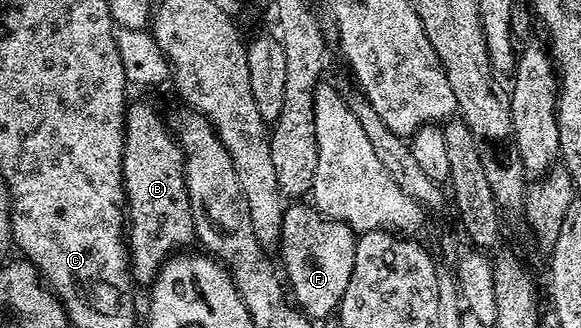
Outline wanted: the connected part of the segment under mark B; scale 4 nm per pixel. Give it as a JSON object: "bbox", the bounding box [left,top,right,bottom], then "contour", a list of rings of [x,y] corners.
{"bbox":[124,100,196,285],"contour":[[[148,100],[127,105],[124,114],[124,195],[126,197],[126,243],[130,253],[132,278],[137,285],[151,285],[164,261],[189,247],[196,235],[196,218],[188,197],[185,176],[186,157],[179,139],[164,125],[162,117]]]}

